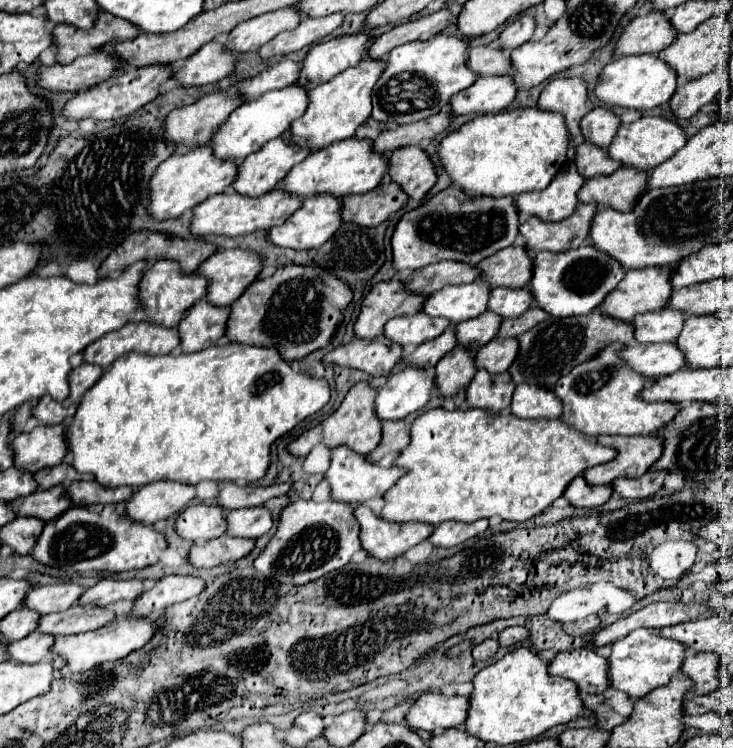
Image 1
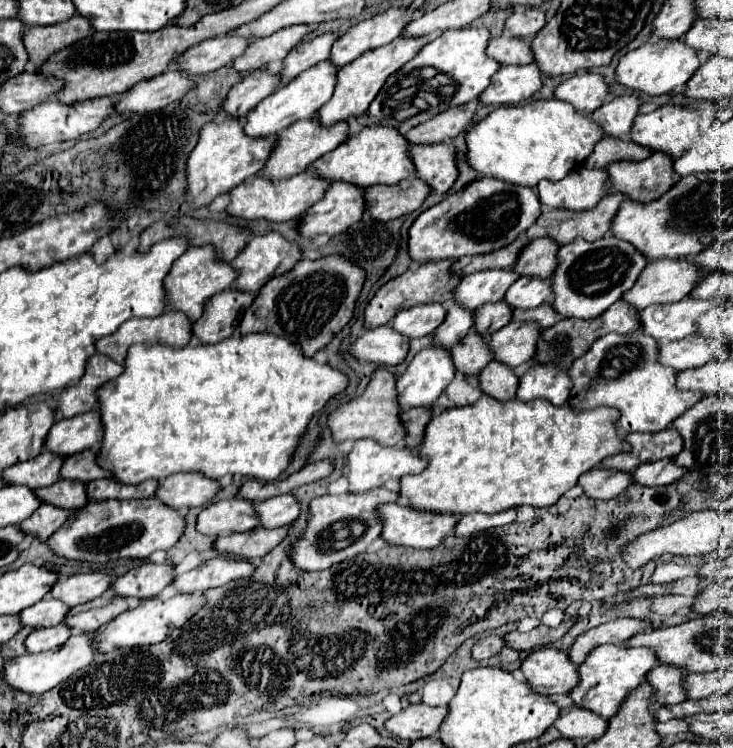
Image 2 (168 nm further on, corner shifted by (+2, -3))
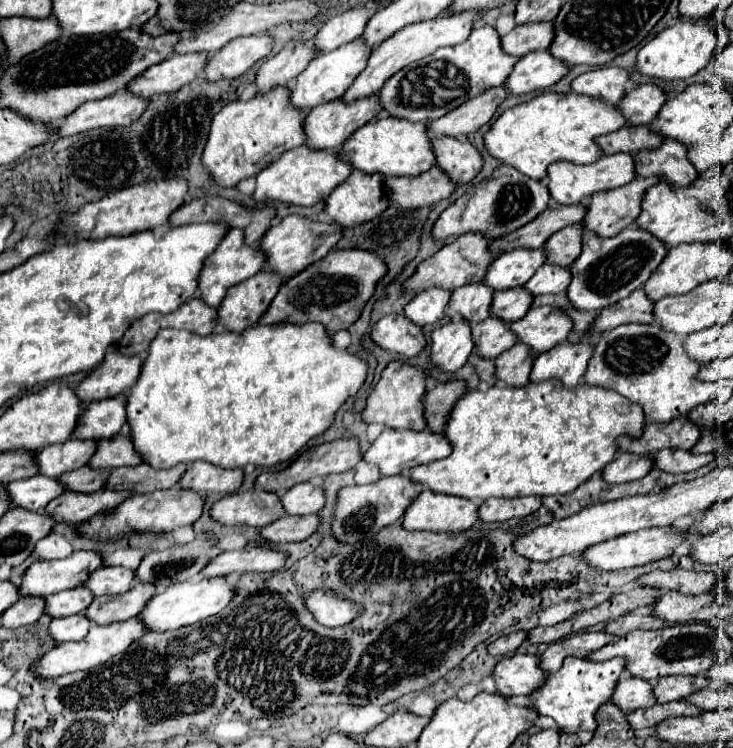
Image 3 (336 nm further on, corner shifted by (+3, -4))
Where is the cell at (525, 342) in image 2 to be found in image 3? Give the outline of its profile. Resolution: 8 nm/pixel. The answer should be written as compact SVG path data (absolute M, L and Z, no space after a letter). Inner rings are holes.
M541 306L531 308L521 320L513 322L511 332L517 336L519 344L529 346L529 350L539 356L565 342L571 326L571 320L563 312L557 312L557 308Z

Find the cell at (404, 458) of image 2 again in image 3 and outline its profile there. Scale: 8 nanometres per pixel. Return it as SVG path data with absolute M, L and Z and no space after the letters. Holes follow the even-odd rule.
M383 430L377 440L369 446L369 450L363 454L363 460L369 464L375 464L381 472L381 476L395 476L401 474L405 468L411 470L419 464L429 464L433 460L447 458L451 454L451 444L445 440L445 434L433 434L429 430L413 432L413 430Z

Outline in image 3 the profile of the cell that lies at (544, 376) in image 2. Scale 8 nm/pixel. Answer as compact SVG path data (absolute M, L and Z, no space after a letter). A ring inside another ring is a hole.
M563 344L535 358L531 368L531 382L557 380L563 388L575 388L579 378L585 374L589 356L593 352L591 344Z

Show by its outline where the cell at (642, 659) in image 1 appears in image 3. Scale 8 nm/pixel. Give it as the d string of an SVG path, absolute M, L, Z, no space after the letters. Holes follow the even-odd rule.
M567 658L559 672L549 674L541 690L533 692L535 710L541 716L551 716L563 732L579 732L579 730L595 730L595 712L601 704L609 702L613 690L619 682L621 672L625 670L625 658L611 658L605 662L595 662L589 658Z

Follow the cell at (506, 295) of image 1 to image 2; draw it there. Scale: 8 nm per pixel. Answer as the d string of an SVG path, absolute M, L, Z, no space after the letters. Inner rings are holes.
M520 277L514 287L506 293L506 303L514 309L534 309L546 301L550 301L554 291L550 291L550 279L538 277Z

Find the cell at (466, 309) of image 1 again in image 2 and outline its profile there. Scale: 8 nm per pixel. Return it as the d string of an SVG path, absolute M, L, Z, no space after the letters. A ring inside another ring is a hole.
M490 269L490 271L478 271L474 275L466 275L466 279L462 279L462 283L456 289L454 301L474 311L484 303L504 299L508 287L518 277L520 275L514 269Z

